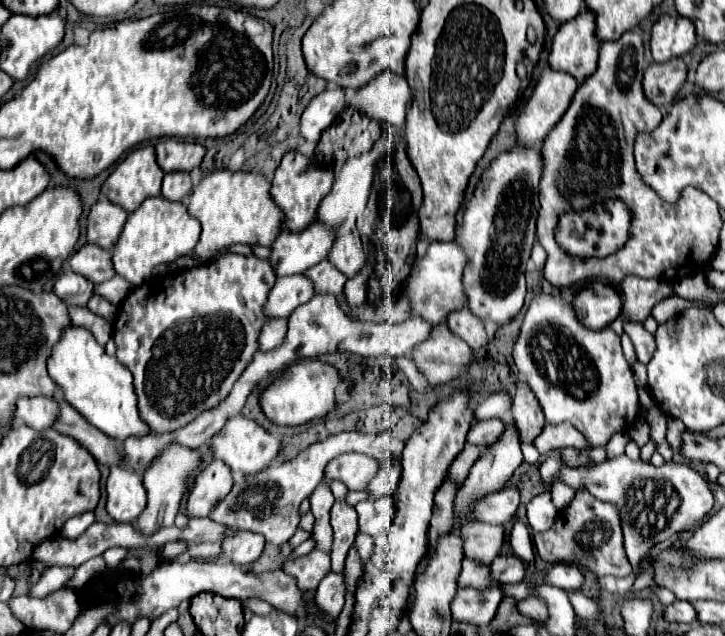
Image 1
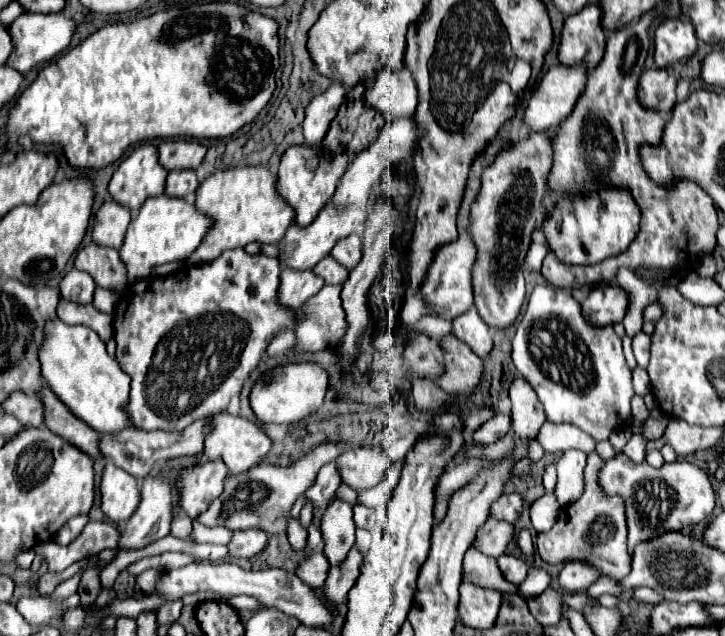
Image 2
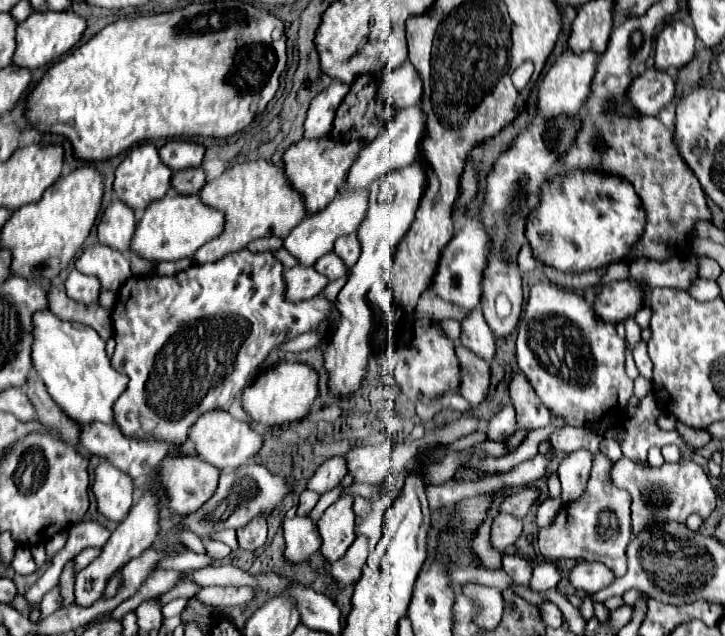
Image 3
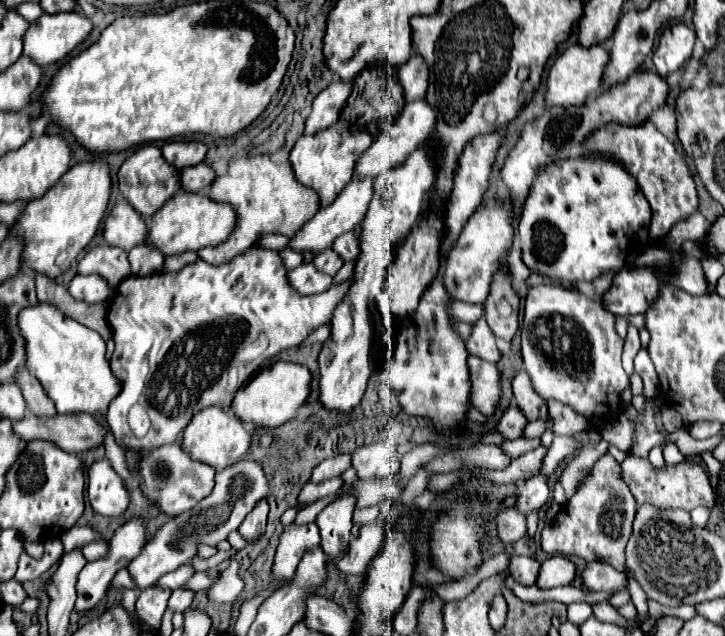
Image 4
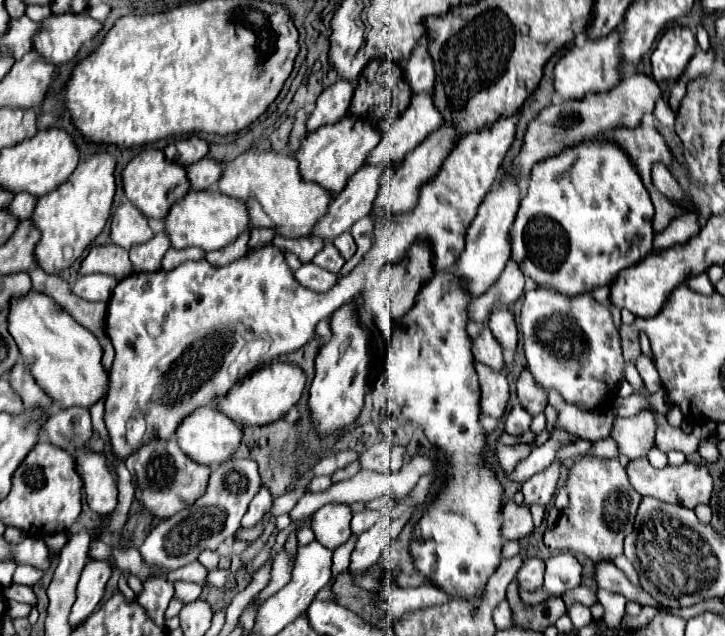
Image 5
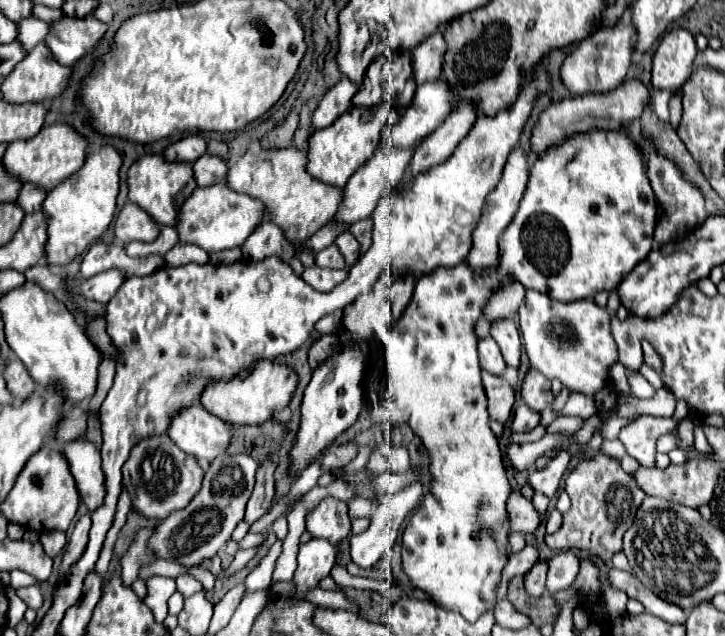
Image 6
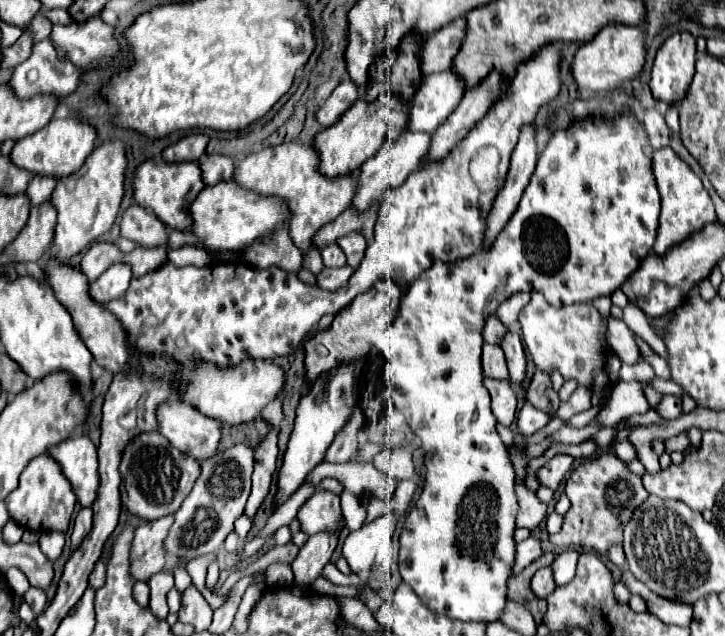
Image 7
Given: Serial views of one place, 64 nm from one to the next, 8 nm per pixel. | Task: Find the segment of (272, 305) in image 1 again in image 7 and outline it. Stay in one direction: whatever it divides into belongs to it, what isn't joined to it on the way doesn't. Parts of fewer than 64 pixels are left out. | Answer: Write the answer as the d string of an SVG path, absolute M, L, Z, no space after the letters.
M350 266L324 268L320 274L316 274L316 286L320 286L322 290L338 290L338 288L346 286L352 272L354 272L354 268L350 268Z

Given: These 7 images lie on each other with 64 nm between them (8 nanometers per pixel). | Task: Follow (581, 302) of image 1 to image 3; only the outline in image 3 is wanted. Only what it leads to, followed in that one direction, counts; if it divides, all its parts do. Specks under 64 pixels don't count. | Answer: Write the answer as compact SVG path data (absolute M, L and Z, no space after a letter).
M620 280L620 282L612 282L600 288L600 292L594 298L594 314L604 320L604 322L624 322L624 318L634 316L640 308L642 308L642 292L644 288L640 288L642 284L638 284L636 280Z

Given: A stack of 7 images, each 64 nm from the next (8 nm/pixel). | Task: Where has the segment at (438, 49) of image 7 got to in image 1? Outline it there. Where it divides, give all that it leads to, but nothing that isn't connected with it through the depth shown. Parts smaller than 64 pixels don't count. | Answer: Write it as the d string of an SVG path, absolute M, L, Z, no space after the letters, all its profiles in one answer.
M384 70L366 86L358 88L348 100L348 106L356 108L360 114L372 120L382 120L394 128L402 128L406 122L406 108L410 98L412 90L406 78Z

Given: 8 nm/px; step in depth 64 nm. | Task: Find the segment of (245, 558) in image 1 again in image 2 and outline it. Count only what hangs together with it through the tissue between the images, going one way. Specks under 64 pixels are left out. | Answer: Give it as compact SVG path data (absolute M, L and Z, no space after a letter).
M236 530L230 544L228 544L228 556L232 558L252 558L260 554L266 546L266 534L262 530Z

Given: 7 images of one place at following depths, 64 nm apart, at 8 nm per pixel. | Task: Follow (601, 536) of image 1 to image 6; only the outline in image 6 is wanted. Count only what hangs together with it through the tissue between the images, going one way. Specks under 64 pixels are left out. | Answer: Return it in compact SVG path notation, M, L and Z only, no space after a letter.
M604 454L584 458L568 474L568 496L572 500L570 510L564 514L562 526L554 534L546 534L544 542L552 550L586 550L604 562L622 550L622 536L632 526L638 506L644 500L644 492L636 486L634 478L626 474L618 460Z

